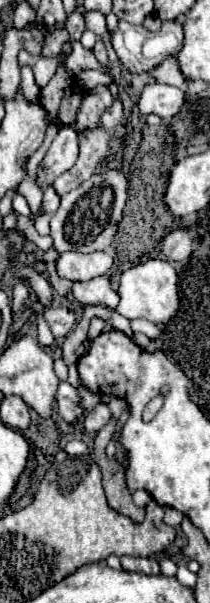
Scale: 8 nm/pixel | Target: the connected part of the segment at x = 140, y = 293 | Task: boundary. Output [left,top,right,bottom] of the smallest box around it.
[116,260,180,324]

